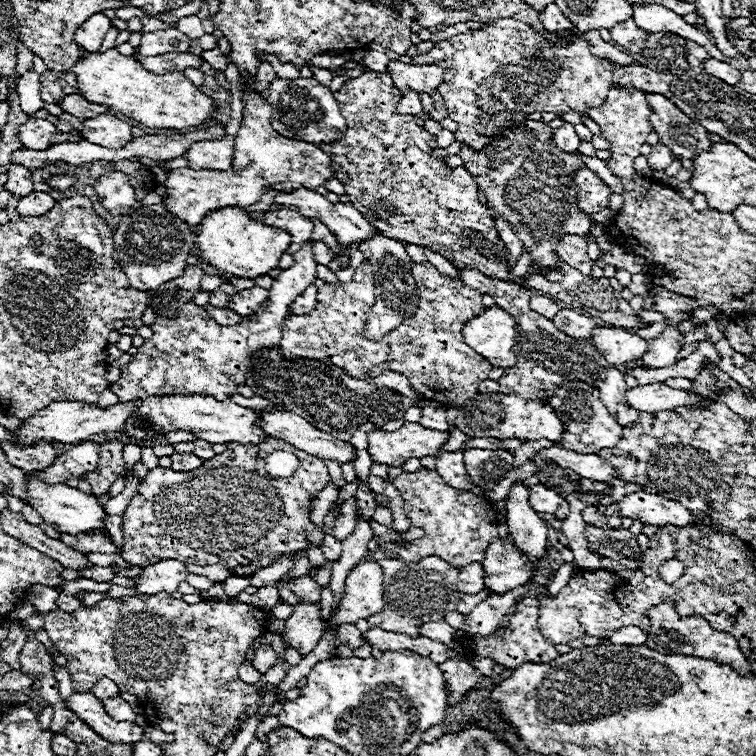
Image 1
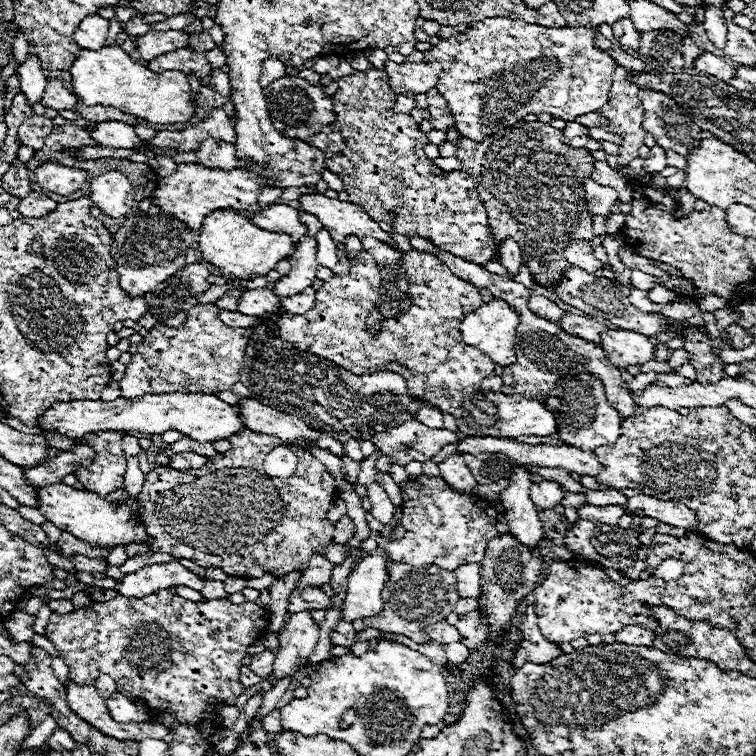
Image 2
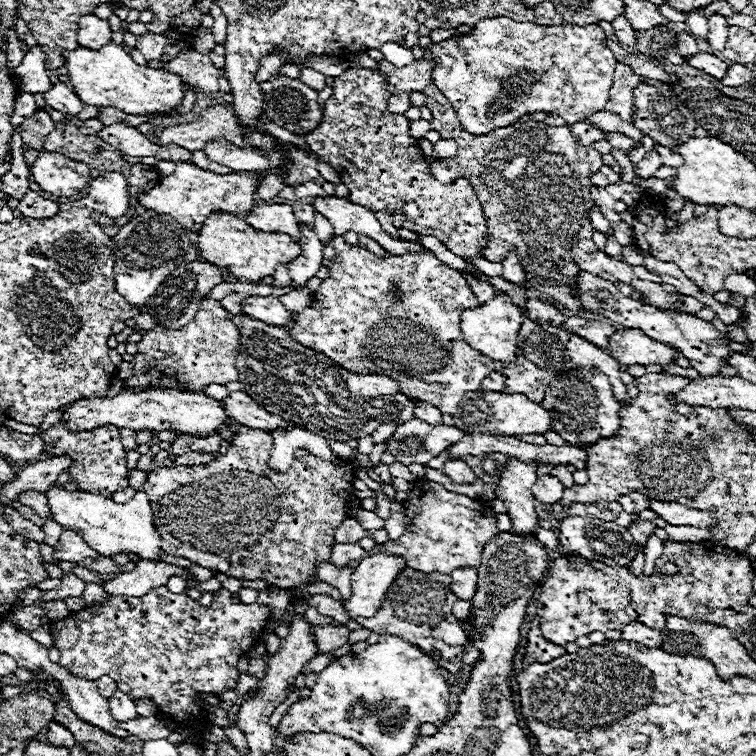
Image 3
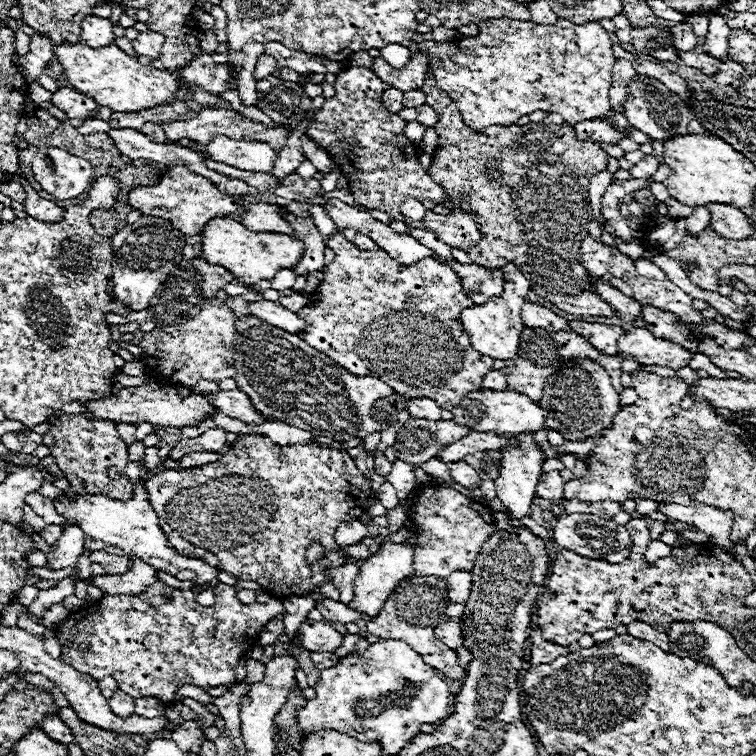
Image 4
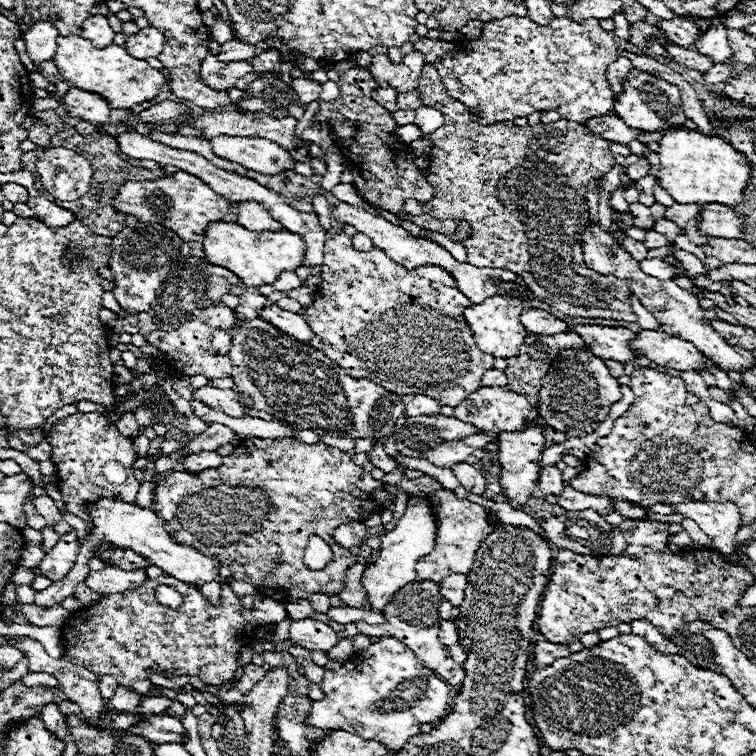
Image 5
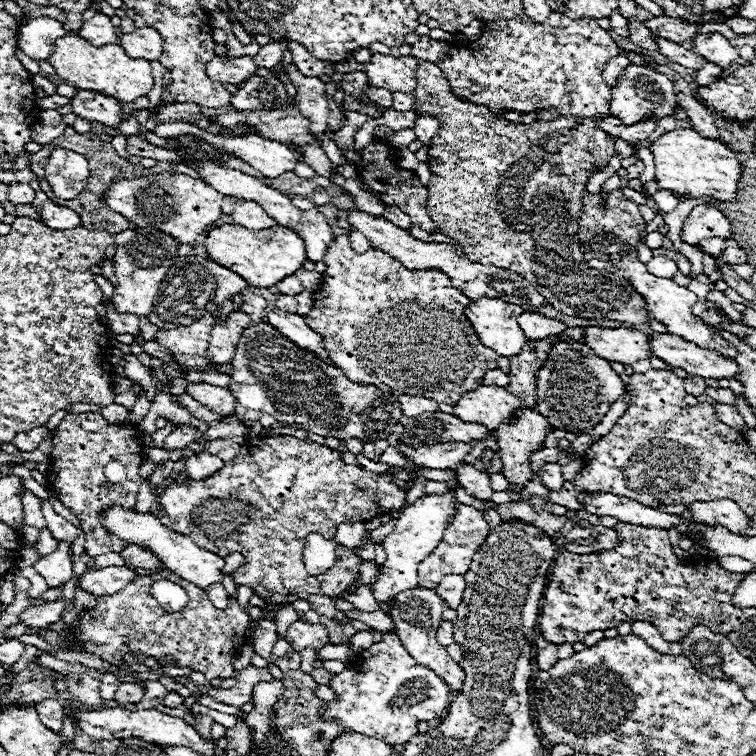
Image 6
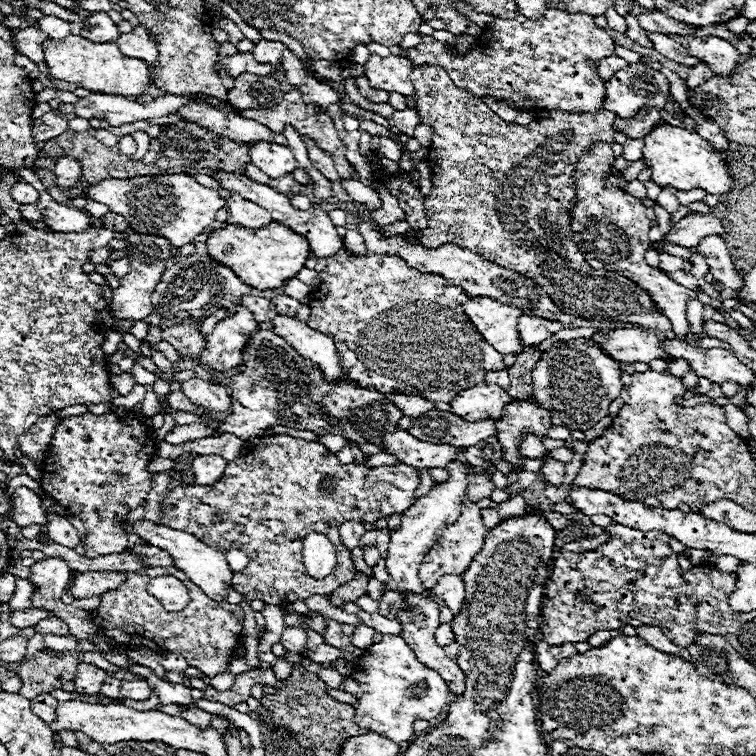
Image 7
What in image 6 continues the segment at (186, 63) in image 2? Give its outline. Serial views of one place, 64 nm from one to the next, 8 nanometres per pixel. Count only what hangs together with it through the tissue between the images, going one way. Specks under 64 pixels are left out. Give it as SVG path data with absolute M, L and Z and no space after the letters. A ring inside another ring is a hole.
M214 56L208 66L206 66L206 74L220 82L220 84L240 84L244 78L256 74L256 64L250 56L240 56L240 58L220 58Z

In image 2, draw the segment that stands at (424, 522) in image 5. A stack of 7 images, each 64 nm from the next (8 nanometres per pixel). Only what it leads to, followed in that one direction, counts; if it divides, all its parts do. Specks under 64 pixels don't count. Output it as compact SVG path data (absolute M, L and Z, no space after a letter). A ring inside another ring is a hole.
M364 556L348 576L348 594L342 604L342 620L354 622L380 614L380 592L388 578L386 558Z

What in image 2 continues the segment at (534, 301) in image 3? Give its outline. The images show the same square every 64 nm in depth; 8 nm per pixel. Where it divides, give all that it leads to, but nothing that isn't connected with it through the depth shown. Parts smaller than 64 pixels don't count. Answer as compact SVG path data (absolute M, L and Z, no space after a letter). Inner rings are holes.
M532 296L530 298L530 310L534 314L550 320L550 322L558 322L562 318L562 314L564 314L552 300L548 300L544 296Z

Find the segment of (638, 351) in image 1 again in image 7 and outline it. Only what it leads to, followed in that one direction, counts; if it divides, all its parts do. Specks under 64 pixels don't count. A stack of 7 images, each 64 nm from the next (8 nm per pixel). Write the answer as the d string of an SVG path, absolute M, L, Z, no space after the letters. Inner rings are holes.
M666 338L662 342L662 348L668 354L668 360L686 360L690 370L698 378L708 378L716 384L722 382L736 382L742 388L750 386L750 380L754 378L752 370L738 362L732 352L722 350L722 348L694 348L686 340L680 338Z

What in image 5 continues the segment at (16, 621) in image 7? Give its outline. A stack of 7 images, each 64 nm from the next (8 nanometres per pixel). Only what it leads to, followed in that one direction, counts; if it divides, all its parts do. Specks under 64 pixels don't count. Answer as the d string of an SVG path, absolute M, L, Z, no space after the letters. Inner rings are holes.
M22 604L16 606L20 614L24 614L34 626L62 626L70 612L62 608L60 604L54 604L52 608L40 608L36 604Z

